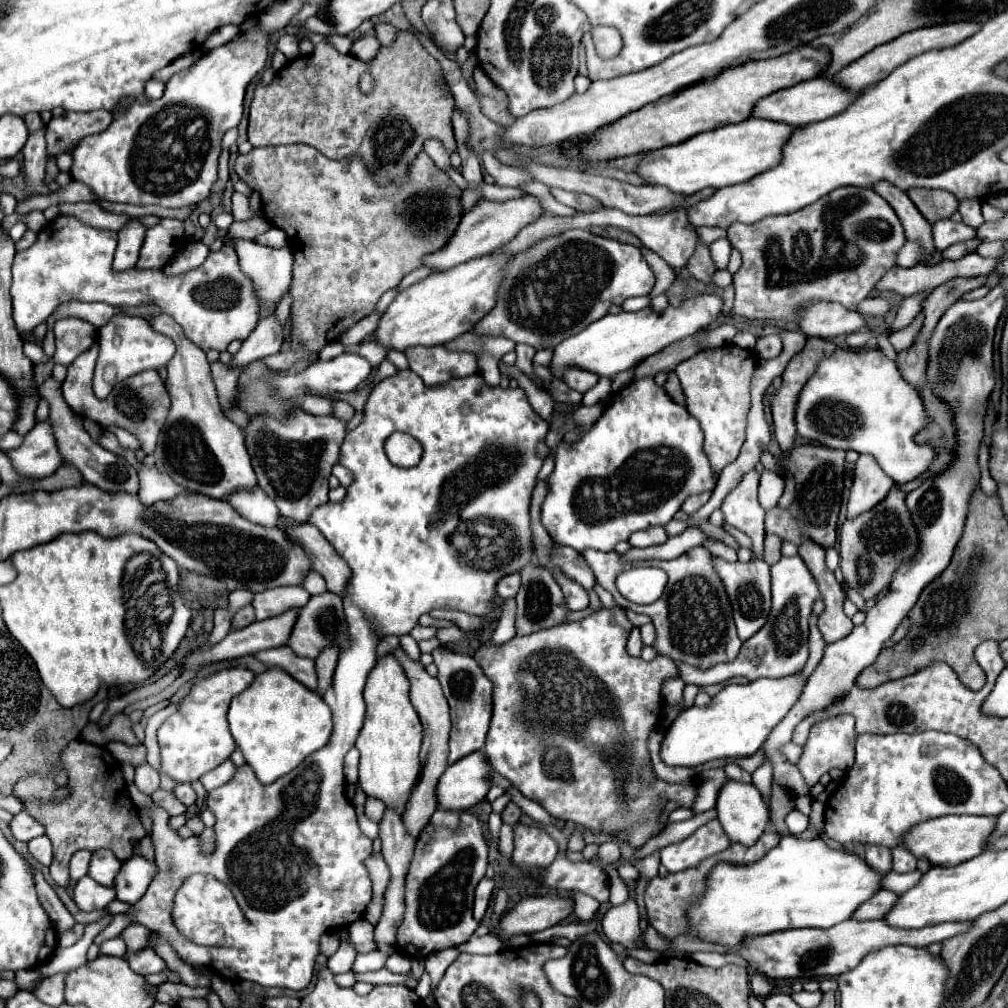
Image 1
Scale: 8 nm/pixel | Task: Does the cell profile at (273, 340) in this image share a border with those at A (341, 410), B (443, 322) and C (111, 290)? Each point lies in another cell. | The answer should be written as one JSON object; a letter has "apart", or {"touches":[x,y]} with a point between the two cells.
{"A":"apart","B":"apart","C":{"touches":[252,330]}}

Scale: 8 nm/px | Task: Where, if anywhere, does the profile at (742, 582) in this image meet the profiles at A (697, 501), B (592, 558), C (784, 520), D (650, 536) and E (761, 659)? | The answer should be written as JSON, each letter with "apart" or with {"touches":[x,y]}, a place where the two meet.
{"A":"apart","B":{"touches":[728,598]},"C":"apart","D":"apart","E":{"touches":[770,607]}}

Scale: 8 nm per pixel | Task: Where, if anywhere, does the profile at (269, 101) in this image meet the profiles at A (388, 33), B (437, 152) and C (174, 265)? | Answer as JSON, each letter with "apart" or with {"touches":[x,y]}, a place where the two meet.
{"A":{"touches":[392,41]},"B":{"touches":[438,140]},"C":"apart"}

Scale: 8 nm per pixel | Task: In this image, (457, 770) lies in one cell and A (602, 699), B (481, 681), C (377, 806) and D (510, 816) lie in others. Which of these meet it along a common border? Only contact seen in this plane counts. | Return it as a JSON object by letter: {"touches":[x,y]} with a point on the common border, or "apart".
{"A":{"touches":[486,759]},"B":{"touches":[464,756]},"C":"apart","D":"apart"}

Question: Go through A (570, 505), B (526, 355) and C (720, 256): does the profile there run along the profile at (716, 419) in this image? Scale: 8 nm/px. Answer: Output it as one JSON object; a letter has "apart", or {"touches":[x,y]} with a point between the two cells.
{"A":{"touches":[703,438]},"B":"apart","C":"apart"}

